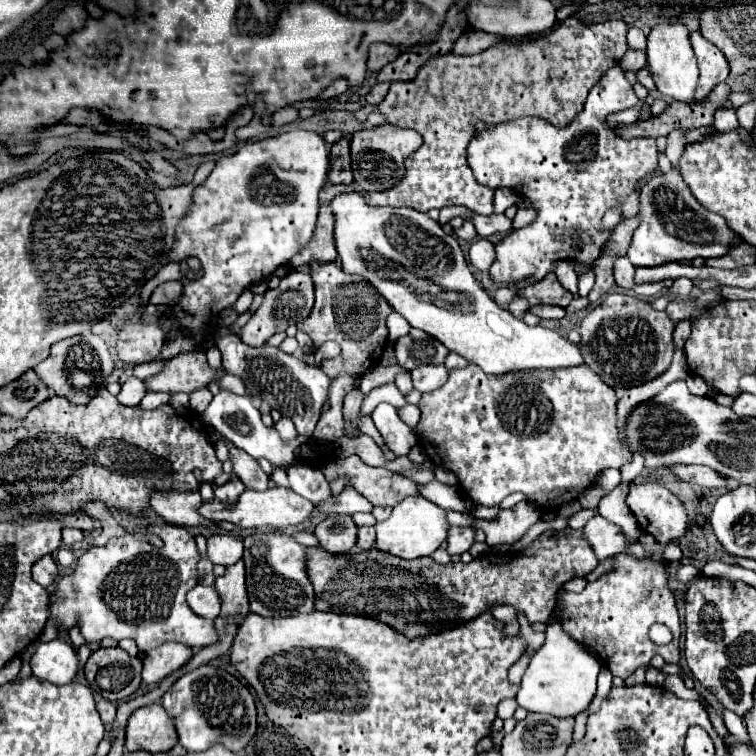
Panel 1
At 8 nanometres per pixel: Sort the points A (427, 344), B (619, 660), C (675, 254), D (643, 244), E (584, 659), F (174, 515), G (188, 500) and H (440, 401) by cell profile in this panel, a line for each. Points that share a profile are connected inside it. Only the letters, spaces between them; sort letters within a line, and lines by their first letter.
A
B
C D
E
F G
H

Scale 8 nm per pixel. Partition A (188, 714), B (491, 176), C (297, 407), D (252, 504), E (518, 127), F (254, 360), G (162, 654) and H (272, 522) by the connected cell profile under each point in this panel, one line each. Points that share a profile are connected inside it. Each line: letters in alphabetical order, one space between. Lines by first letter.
A
B E
C F
D H
G

